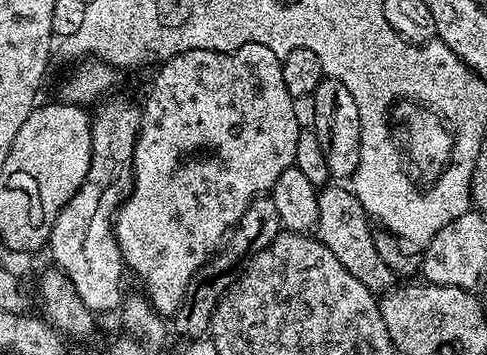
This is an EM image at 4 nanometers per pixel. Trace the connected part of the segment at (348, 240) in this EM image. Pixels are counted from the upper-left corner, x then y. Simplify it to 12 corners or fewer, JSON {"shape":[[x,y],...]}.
{"shape":[[351,187],[319,189],[314,232],[377,294],[393,287]]}

